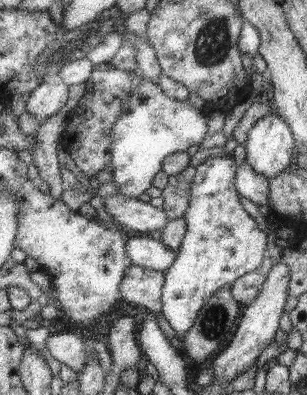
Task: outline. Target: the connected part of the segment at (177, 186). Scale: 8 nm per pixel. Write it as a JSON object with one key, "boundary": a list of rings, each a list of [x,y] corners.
{"boundary":[[[188,166],[177,175],[169,175],[168,184],[162,189],[164,198],[163,210],[167,213],[168,222],[183,216],[188,208],[190,187],[196,169]]]}

